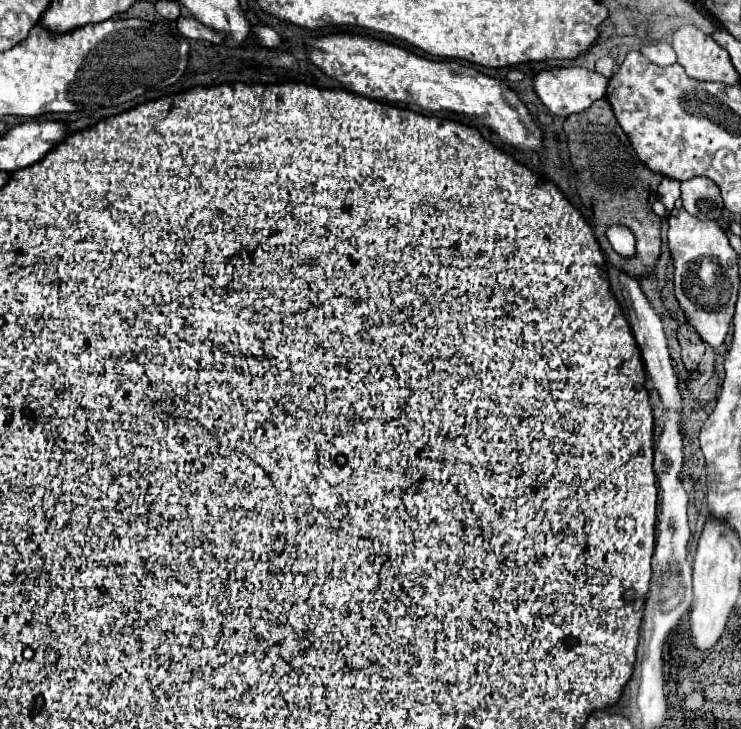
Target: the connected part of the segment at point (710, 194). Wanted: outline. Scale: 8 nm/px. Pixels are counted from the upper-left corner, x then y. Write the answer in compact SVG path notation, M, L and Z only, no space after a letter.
M692 178L682 182L684 210L700 220L716 220L722 210L722 198L718 186L708 178Z

